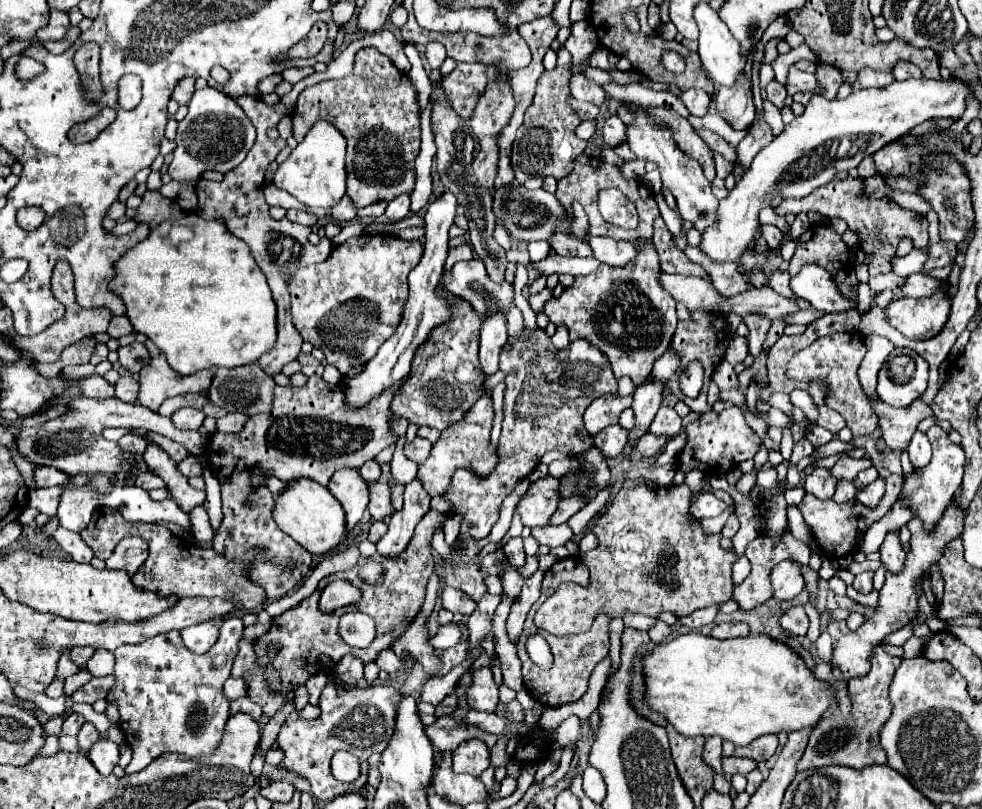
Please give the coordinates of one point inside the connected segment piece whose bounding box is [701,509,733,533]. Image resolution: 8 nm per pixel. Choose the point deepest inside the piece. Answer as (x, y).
(714, 525)

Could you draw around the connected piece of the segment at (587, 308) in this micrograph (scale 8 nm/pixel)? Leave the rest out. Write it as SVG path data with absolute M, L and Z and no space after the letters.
M647 239L637 241L637 255L623 267L602 264L599 273L579 275L559 299L545 303L545 315L569 329L569 341L587 339L611 363L615 377L629 375L635 385L647 379L657 357L665 353L677 325L675 299L659 285L659 255Z

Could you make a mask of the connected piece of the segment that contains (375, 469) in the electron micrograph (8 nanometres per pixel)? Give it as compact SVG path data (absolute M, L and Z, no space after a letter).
M367 461L367 463L359 469L359 473L361 473L361 477L363 477L365 481L375 481L375 479L381 477L381 467L379 467L375 461Z

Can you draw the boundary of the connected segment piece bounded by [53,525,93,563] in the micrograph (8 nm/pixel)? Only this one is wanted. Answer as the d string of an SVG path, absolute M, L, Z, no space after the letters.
M61 525L53 531L53 539L59 543L59 547L77 563L89 563L93 559L93 551L85 541L81 539L79 533L63 529Z

